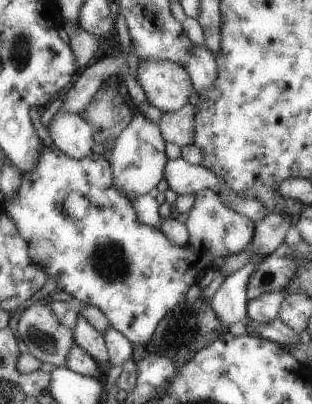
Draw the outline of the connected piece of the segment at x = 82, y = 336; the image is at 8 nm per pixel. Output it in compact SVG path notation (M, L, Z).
M80 313L73 332L75 343L83 347L99 363L104 373L108 373L112 365L110 365L109 353L103 334L94 329Z

